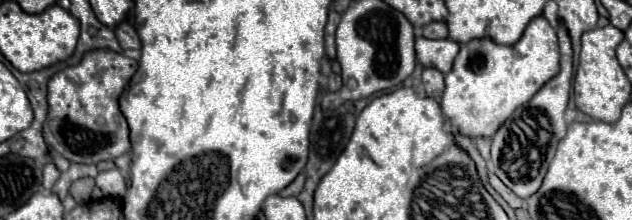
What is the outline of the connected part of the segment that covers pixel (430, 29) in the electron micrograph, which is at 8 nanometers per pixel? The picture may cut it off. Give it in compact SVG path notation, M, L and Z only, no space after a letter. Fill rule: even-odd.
M435 21L435 23L429 23L423 27L423 37L429 37L429 39L443 39L447 37L447 25L443 21Z

